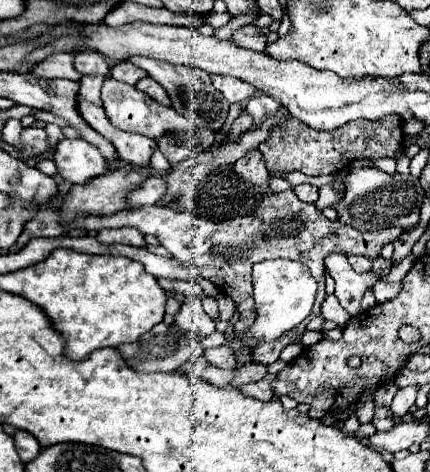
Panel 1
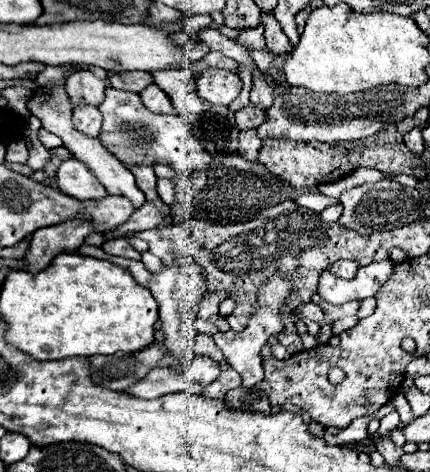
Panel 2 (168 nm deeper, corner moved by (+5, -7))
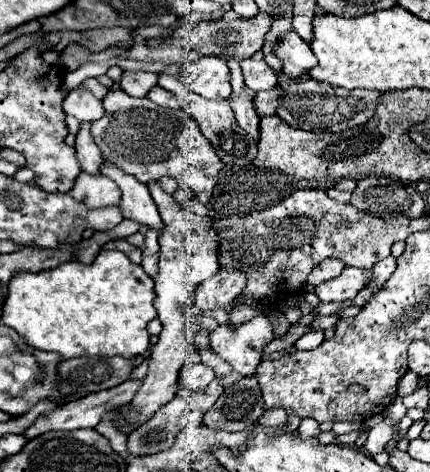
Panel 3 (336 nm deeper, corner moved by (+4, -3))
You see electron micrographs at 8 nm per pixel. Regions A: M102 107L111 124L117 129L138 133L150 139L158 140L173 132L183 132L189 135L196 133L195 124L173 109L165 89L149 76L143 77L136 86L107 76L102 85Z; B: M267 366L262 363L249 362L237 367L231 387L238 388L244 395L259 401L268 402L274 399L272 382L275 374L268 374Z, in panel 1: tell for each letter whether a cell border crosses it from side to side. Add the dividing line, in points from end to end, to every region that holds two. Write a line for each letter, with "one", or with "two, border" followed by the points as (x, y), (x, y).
A: two, border (136, 85), (159, 103), (171, 106)
B: two, border (267, 374), (253, 382), (246, 382), (237, 387)

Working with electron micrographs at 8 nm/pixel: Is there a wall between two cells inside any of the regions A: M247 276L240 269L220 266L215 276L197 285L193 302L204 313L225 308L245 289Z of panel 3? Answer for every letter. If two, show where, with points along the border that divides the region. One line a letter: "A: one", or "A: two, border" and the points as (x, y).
A: one

